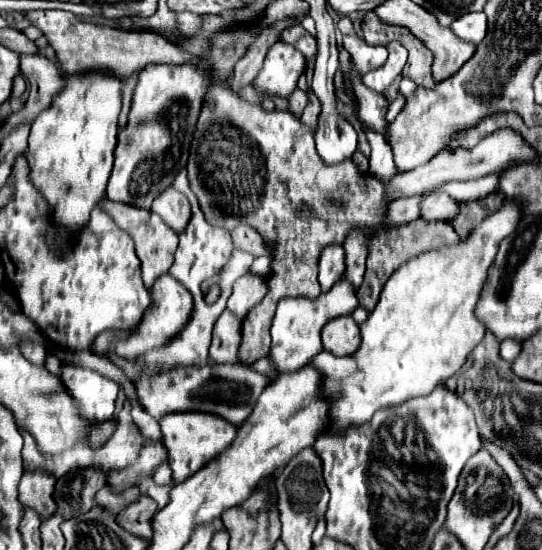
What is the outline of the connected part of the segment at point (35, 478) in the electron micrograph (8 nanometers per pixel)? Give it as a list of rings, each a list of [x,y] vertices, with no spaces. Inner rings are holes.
[[[43,469],[25,471],[19,481],[19,501],[25,507],[35,509],[41,515],[41,519],[47,519],[47,515],[51,515],[57,509],[51,497],[53,485],[55,485],[55,477],[49,475],[47,471]]]

